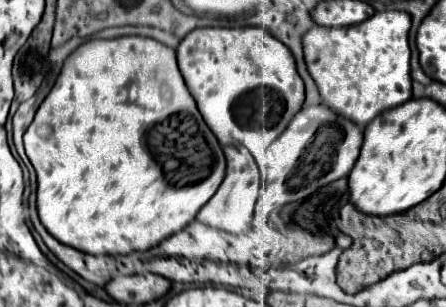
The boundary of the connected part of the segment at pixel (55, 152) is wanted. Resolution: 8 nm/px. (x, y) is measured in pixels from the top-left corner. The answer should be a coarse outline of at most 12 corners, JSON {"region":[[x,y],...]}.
{"region":[[139,35],[65,59],[23,135],[41,223],[147,251],[225,155]]}

